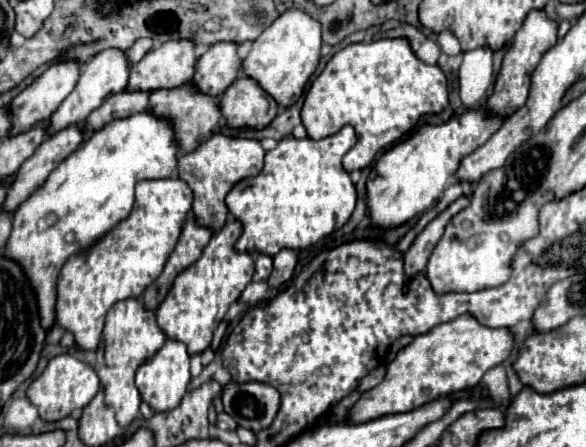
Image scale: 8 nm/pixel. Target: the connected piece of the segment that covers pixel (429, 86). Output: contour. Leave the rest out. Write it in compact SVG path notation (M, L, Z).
M382 38L370 44L358 42L336 52L322 70L322 74L312 82L302 106L302 124L306 126L308 136L314 140L332 135L334 130L336 132L341 128L340 126L354 126L358 142L352 152L344 156L344 170L352 172L366 168L382 148L394 144L404 134L408 134L418 124L420 116L442 112L446 108L446 96L448 82L444 72L440 70L440 66L430 66L422 62L412 52L408 38Z

